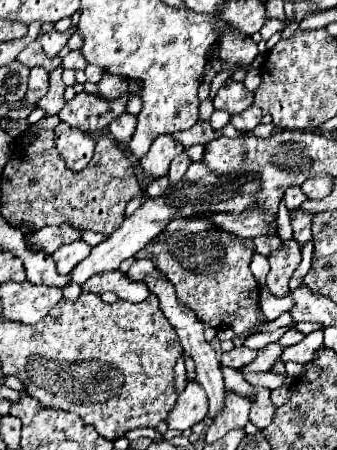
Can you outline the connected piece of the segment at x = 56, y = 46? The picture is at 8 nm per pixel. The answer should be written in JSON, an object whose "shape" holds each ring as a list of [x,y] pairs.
{"shape":[[[68,28],[66,32],[62,32],[62,34],[58,34],[58,32],[46,32],[46,34],[40,34],[38,36],[38,40],[42,45],[44,52],[46,52],[46,56],[48,58],[53,58],[57,56],[58,52],[66,46],[66,42],[68,42],[68,38],[70,38],[70,34],[72,32],[76,32],[76,28]]]}

